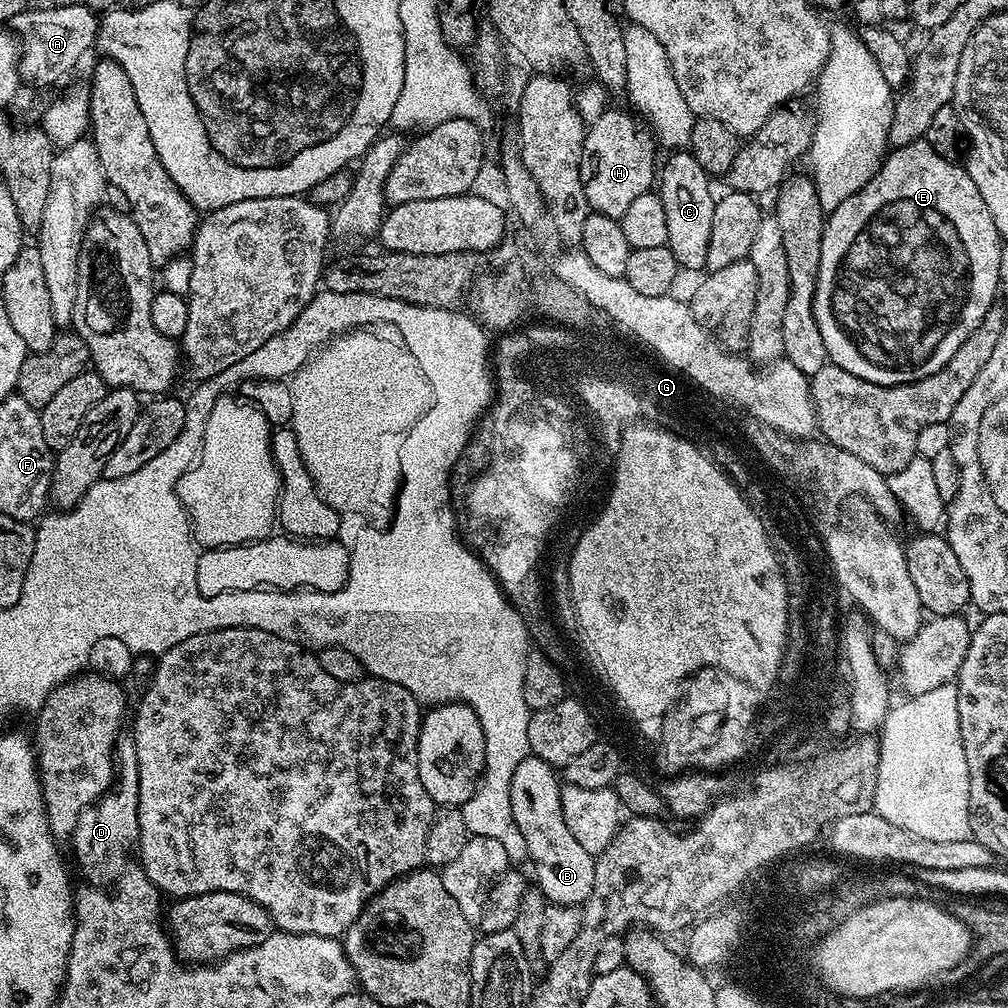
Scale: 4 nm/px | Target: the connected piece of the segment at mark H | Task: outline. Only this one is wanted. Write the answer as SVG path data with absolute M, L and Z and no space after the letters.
M613 106L609 107L598 122L587 126L582 146L582 166L580 167L582 170L582 190L586 190L586 202L589 209L615 220L619 220L622 214L626 214L627 208L634 203L634 198L638 198L638 194L647 192L653 187L658 176L657 141L654 139L653 133L646 127L645 121L637 118L632 112L631 114L619 112Z

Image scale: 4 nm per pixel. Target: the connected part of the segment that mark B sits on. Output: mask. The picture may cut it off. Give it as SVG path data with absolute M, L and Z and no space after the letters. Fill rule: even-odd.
M529 754L518 770L514 770L510 786L510 810L518 830L522 830L531 863L536 863L535 883L543 892L545 900L575 907L583 905L594 886L596 862L590 853L582 850L582 845L566 826L562 814L561 787L557 769Z

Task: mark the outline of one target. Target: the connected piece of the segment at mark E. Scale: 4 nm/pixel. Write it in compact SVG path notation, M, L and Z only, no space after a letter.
M927 139L915 140L901 148L892 148L885 155L879 172L876 172L870 182L866 182L864 188L859 188L850 198L846 198L846 202L842 202L834 211L827 213L824 222L824 233L822 234L822 262L818 262L818 286L814 290L814 318L818 322L818 330L822 333L822 342L826 342L826 354L829 361L838 366L842 366L842 370L850 370L850 374L856 375L857 378L866 378L866 382L878 382L879 384L913 384L916 380L926 378L930 374L934 374L934 370L942 370L942 366L946 366L946 362L950 362L950 358L954 355L954 350L958 350L958 346L962 346L962 342L966 342L966 338L970 338L970 334L979 324L984 321L984 315L994 307L995 296L998 296L998 287L1000 284L1000 250L1002 247L1002 239L998 230L995 228L994 218L990 216L990 210L986 208L986 202L982 202L982 194L978 194L978 186L974 186L974 182L968 177L967 171L963 167L959 168L956 160L947 160L942 158L942 154L938 154L929 145Z

